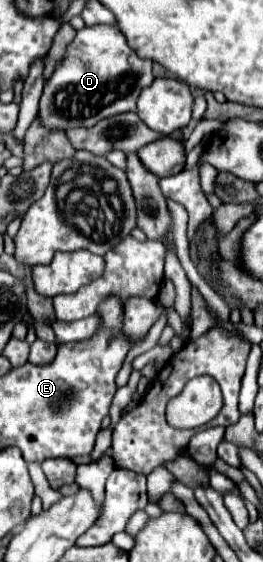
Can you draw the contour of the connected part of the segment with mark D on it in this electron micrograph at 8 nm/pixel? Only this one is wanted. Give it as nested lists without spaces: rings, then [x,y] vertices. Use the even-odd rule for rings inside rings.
[[[84,27],[66,47],[66,55],[56,63],[52,77],[46,81],[38,119],[48,131],[94,127],[110,115],[134,111],[142,87],[148,87],[152,81],[152,61],[140,59],[118,27]]]

